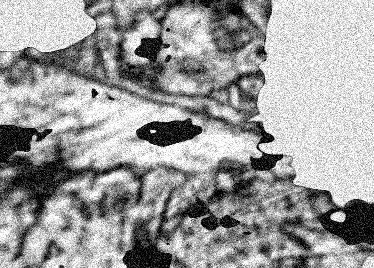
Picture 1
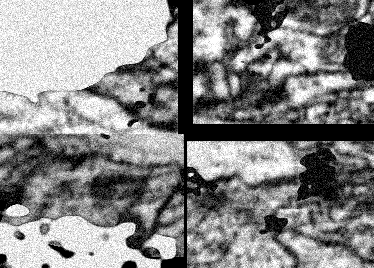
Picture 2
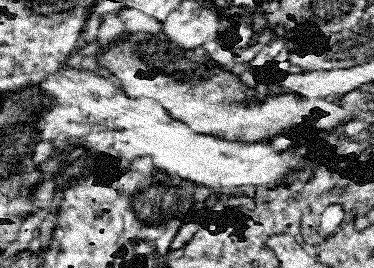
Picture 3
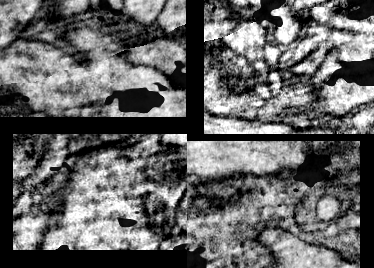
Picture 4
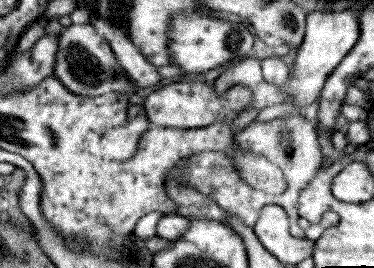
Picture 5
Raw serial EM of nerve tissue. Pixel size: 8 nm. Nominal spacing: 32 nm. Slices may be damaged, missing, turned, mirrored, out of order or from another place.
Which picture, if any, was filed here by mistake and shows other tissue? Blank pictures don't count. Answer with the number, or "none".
5

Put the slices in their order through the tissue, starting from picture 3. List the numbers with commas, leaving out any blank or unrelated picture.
3, 4, 2, 1

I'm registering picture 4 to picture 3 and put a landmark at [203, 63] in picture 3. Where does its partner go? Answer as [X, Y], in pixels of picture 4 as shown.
[218, 46]

